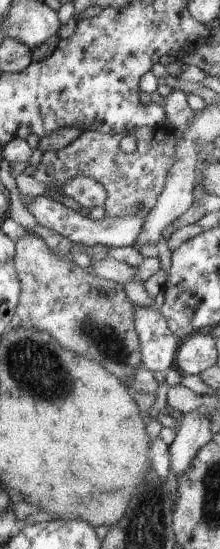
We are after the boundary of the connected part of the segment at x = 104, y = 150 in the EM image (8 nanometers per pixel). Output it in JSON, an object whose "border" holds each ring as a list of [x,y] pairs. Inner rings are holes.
{"border":[[[162,125],[130,128],[127,132],[118,132],[114,135],[103,134],[99,131],[82,131],[79,138],[70,142],[65,148],[58,151],[45,151],[32,177],[48,185],[62,185],[75,177],[95,179],[104,186],[107,192],[108,197],[103,206],[107,216],[128,217],[135,215],[144,219],[152,211],[160,192],[164,189],[170,168],[176,159],[176,146],[179,139],[179,133],[174,128],[166,128]],[[128,134],[133,134],[137,138],[136,152],[125,153],[119,149],[121,138]]]}

